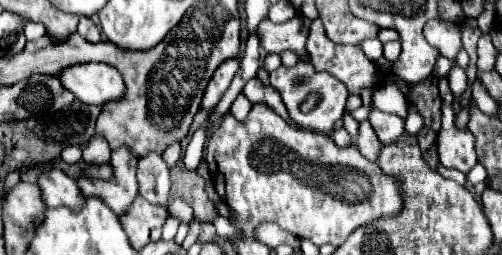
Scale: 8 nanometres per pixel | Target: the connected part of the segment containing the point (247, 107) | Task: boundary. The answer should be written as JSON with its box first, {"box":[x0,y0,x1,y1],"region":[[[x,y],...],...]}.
{"box":[230,92,252,121],"region":[[[241,92],[237,98],[234,100],[230,107],[230,113],[237,118],[239,121],[243,121],[247,114],[250,112],[252,104],[245,97],[243,92]]]}

